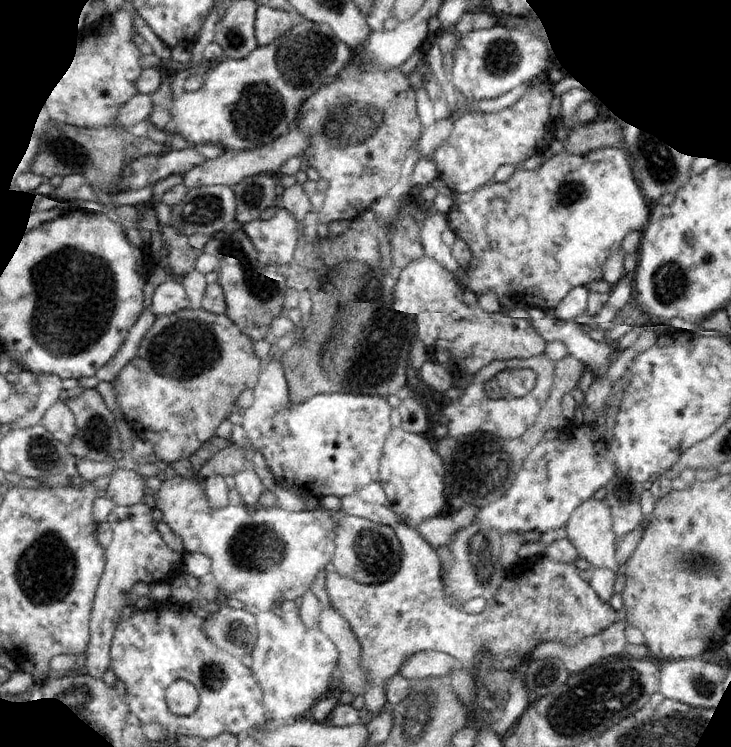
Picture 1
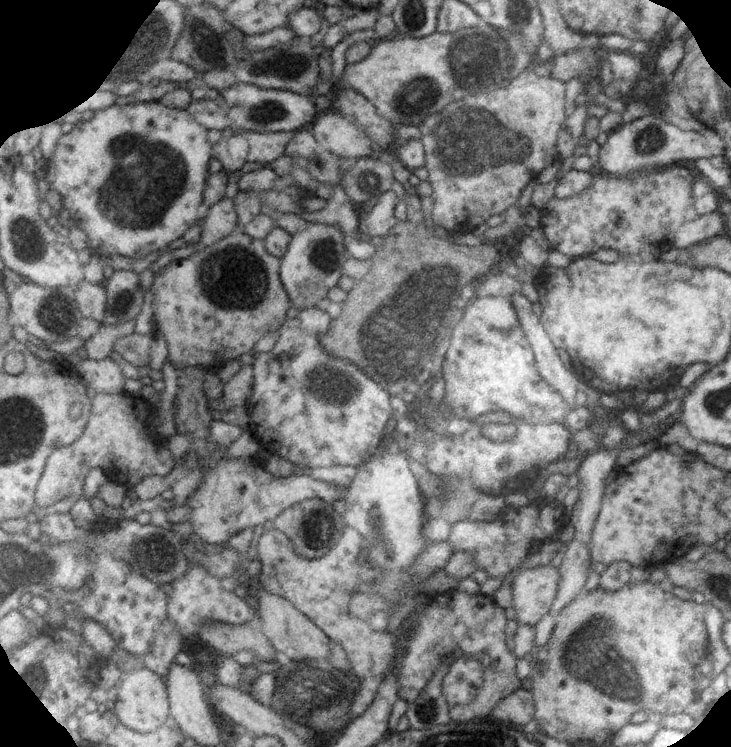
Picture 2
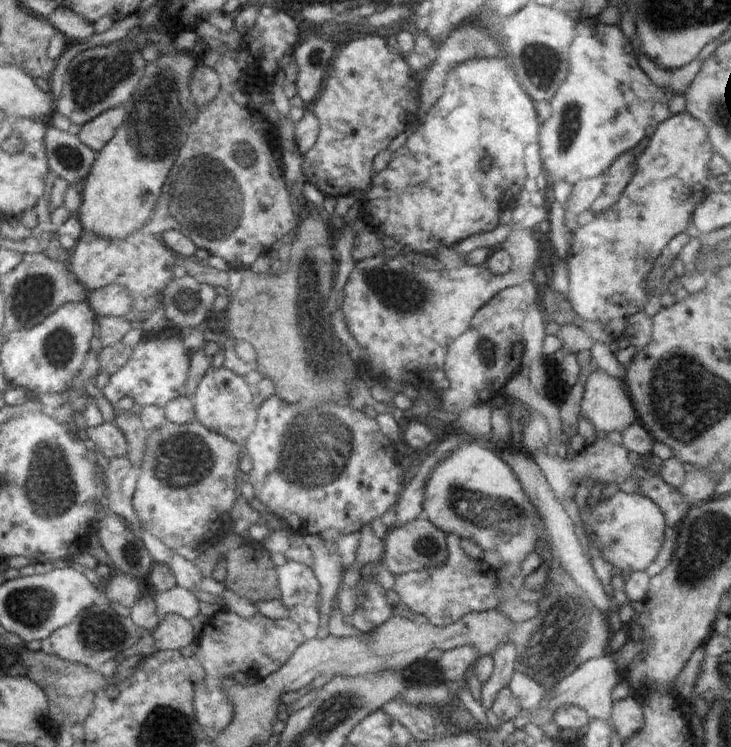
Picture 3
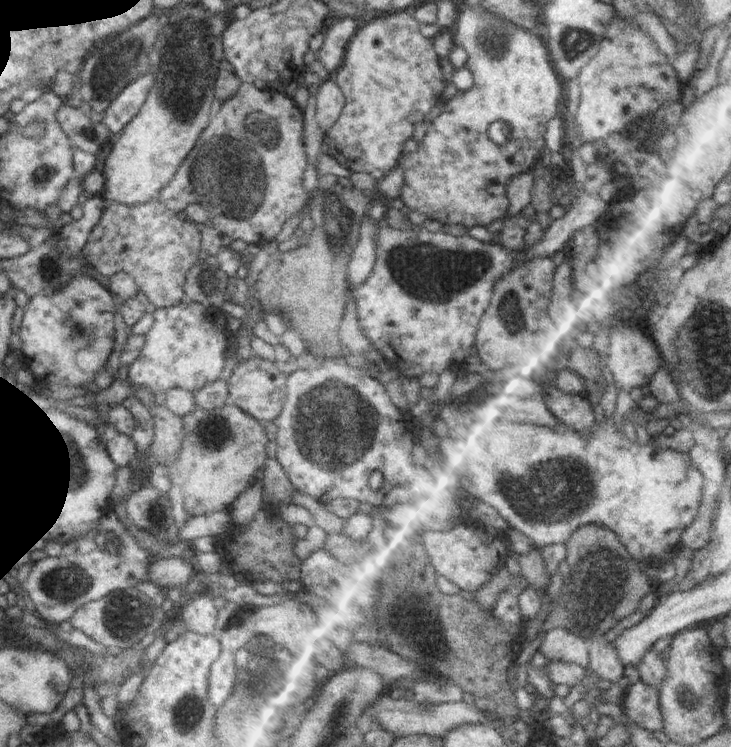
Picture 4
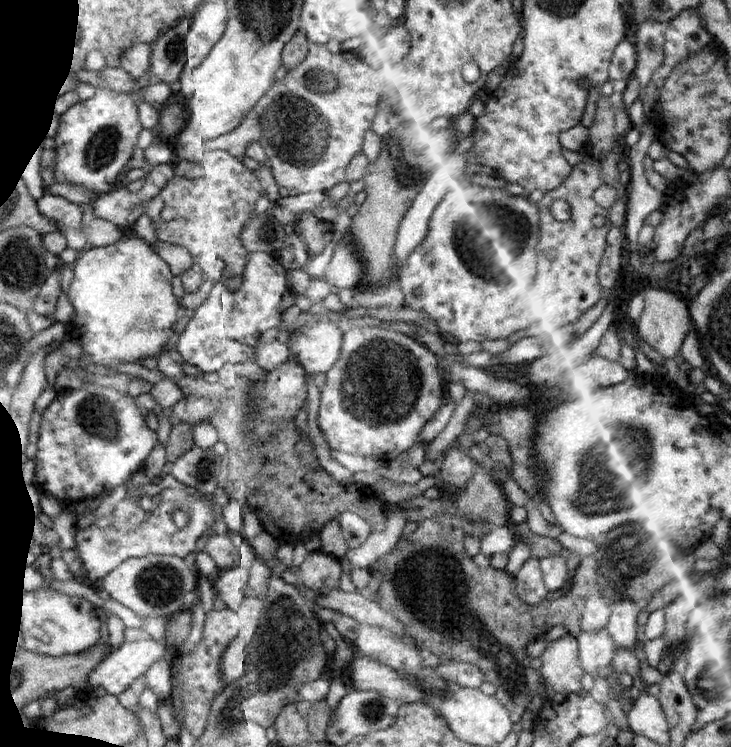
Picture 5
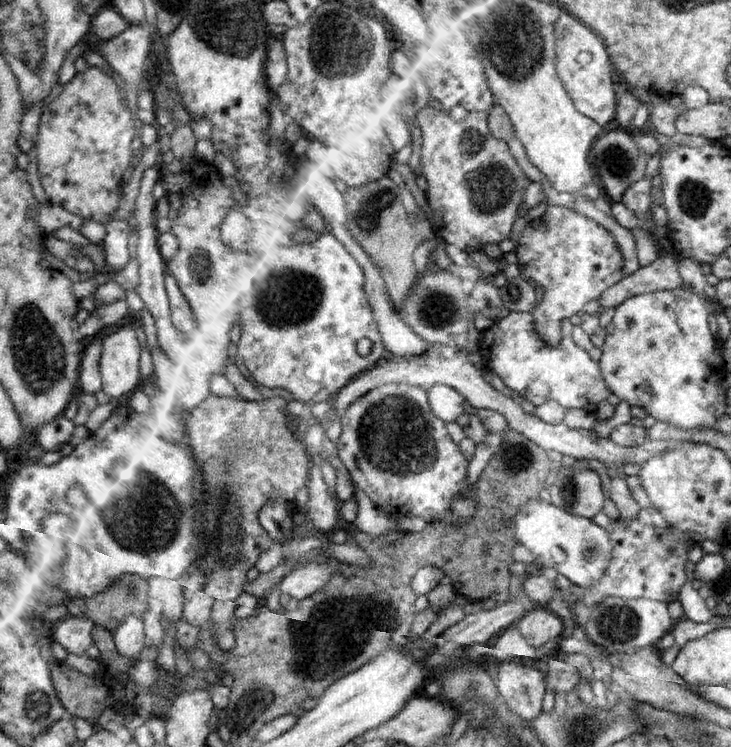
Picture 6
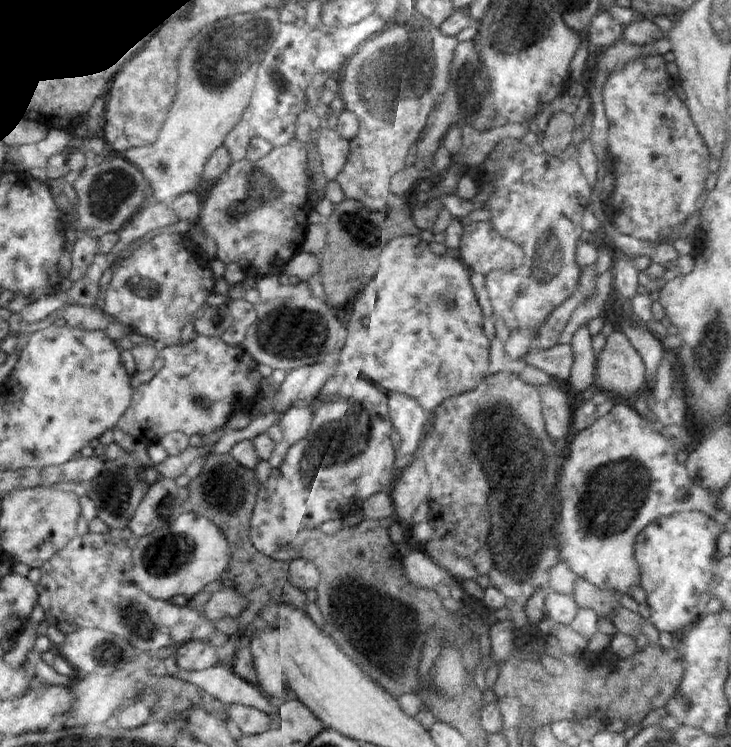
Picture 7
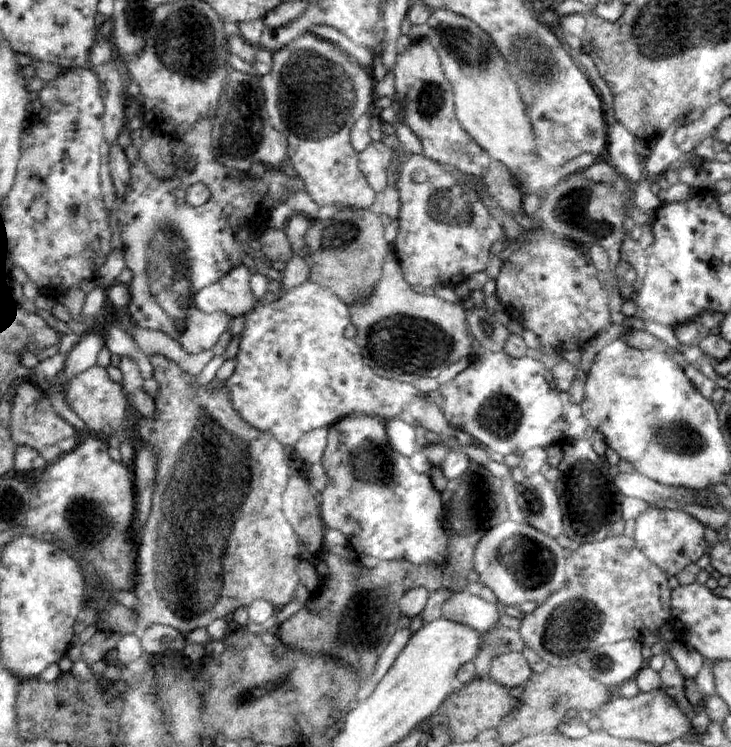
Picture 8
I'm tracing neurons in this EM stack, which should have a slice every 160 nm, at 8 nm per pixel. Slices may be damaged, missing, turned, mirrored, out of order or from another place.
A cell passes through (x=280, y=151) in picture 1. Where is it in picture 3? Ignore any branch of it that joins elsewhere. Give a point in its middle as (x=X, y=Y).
(x=112, y=300)

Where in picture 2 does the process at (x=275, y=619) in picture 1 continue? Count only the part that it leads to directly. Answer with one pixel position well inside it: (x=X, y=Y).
(x=198, y=596)

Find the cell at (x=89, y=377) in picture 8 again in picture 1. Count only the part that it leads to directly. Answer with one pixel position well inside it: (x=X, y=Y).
(x=591, y=530)

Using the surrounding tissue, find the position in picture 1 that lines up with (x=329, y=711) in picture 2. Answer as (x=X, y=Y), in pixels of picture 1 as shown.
(x=455, y=713)

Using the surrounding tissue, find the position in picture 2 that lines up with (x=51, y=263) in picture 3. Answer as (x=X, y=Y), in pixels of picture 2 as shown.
(x=319, y=59)

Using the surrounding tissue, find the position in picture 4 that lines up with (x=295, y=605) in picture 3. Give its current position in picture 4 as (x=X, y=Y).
(x=318, y=583)

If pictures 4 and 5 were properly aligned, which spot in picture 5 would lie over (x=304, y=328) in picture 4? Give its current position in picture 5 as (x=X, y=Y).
(x=355, y=283)

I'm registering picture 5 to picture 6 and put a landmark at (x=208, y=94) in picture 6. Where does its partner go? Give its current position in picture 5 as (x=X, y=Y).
(x=584, y=48)

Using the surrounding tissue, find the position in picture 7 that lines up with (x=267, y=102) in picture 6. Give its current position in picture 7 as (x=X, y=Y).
(x=470, y=111)

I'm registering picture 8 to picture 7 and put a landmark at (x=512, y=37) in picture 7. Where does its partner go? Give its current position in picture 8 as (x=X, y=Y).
(x=204, y=72)

